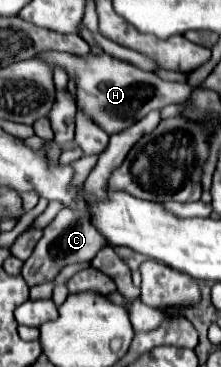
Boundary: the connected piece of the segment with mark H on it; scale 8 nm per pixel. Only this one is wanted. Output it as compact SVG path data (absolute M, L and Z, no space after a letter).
M45 51L39 53L39 59L43 59L51 67L61 67L67 71L67 75L75 81L77 87L77 111L81 111L95 125L105 129L107 135L121 133L123 129L137 123L147 113L163 109L169 103L183 103L191 95L191 87L187 83L163 81L151 71L137 69L135 65L121 59L113 59L109 55L89 53L77 57L71 53Z

